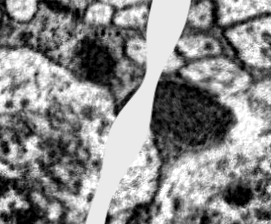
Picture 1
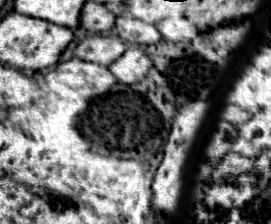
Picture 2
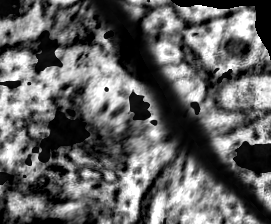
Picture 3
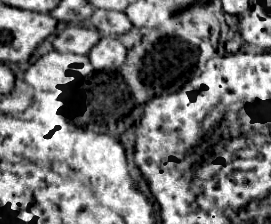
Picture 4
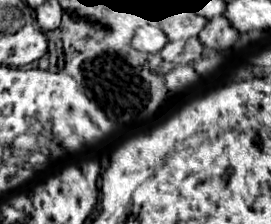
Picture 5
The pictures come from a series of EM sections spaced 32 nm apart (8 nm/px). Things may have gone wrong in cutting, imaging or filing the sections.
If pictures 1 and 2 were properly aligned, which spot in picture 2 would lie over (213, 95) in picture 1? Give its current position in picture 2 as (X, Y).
(89, 102)

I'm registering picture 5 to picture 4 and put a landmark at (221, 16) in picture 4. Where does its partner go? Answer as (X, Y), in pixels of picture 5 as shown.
(61, 33)

